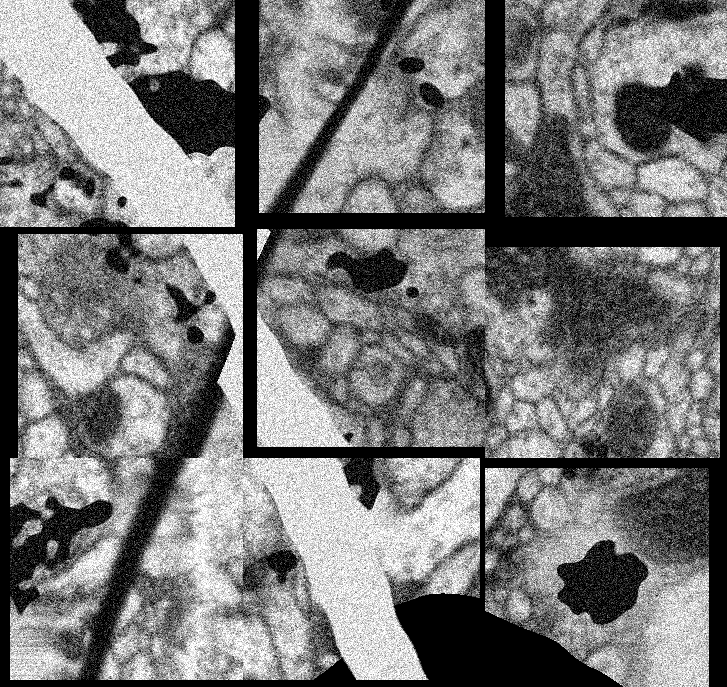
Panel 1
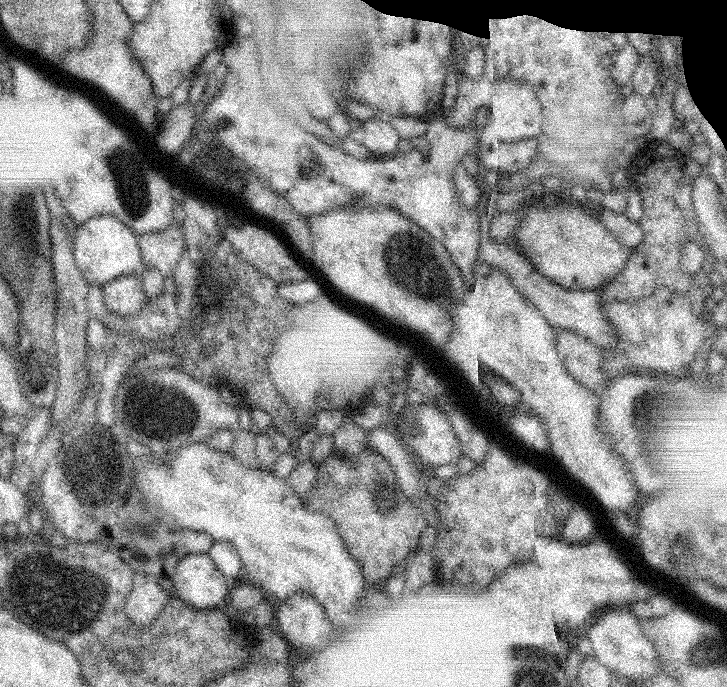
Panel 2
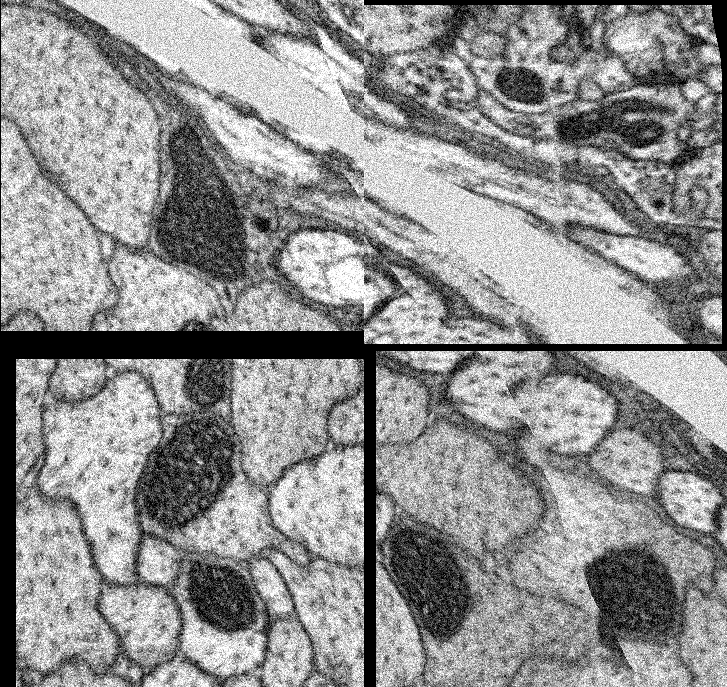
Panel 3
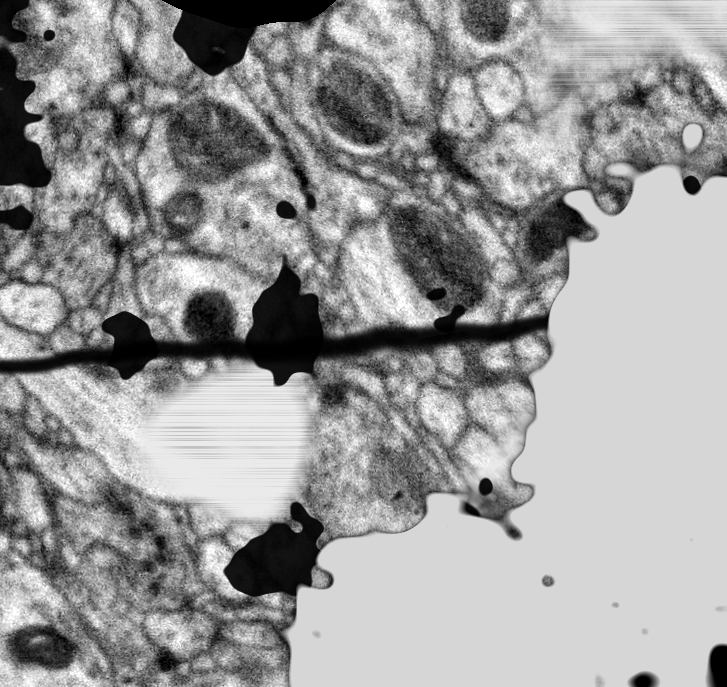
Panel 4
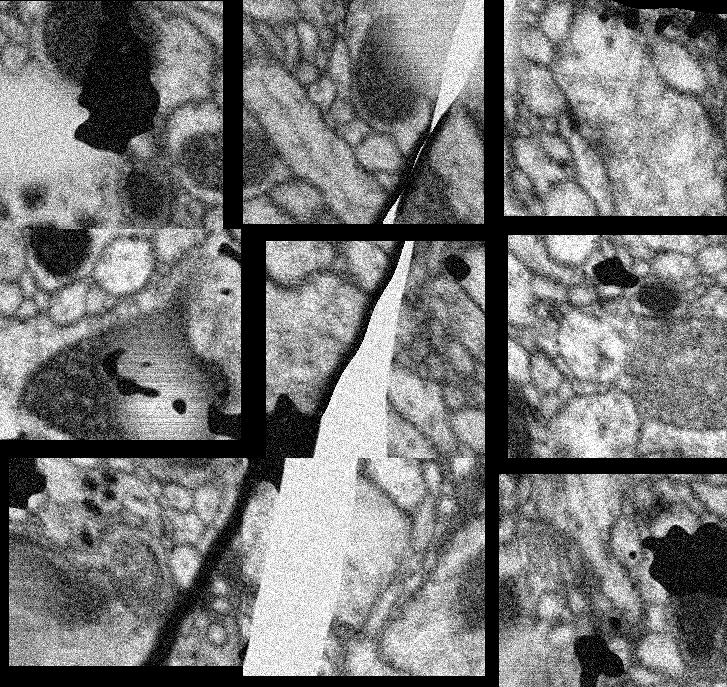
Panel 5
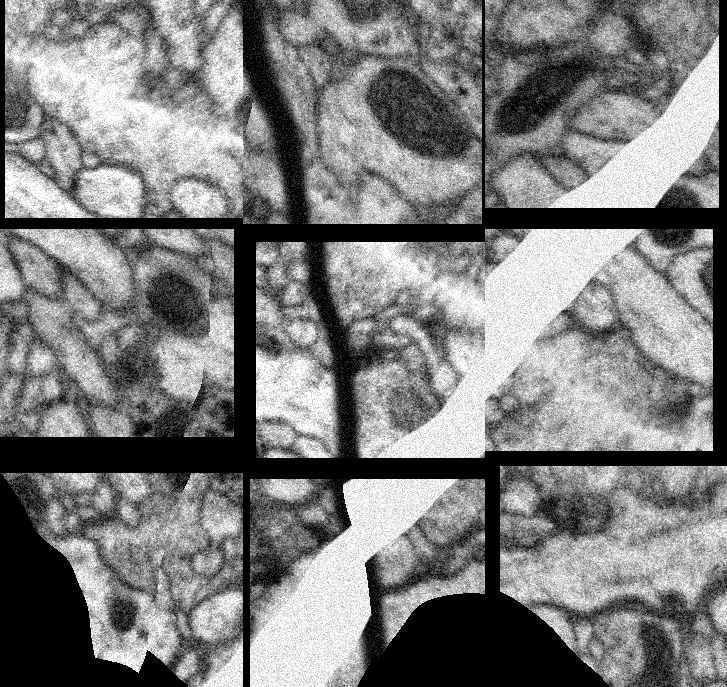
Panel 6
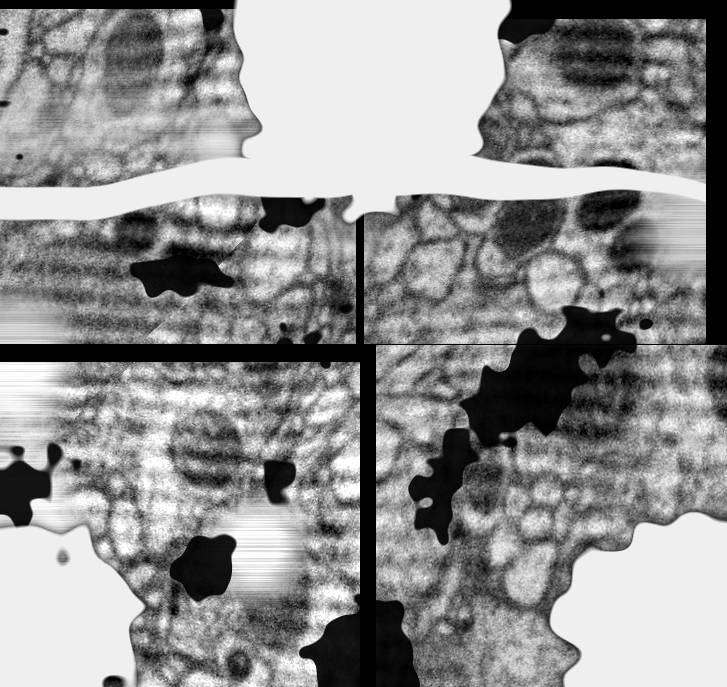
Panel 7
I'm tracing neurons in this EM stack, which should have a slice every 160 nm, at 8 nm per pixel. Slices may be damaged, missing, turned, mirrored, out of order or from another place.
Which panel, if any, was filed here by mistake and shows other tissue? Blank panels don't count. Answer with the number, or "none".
3

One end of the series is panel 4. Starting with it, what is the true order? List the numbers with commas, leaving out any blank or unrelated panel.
4, 6, 2, 1, 5, 7

